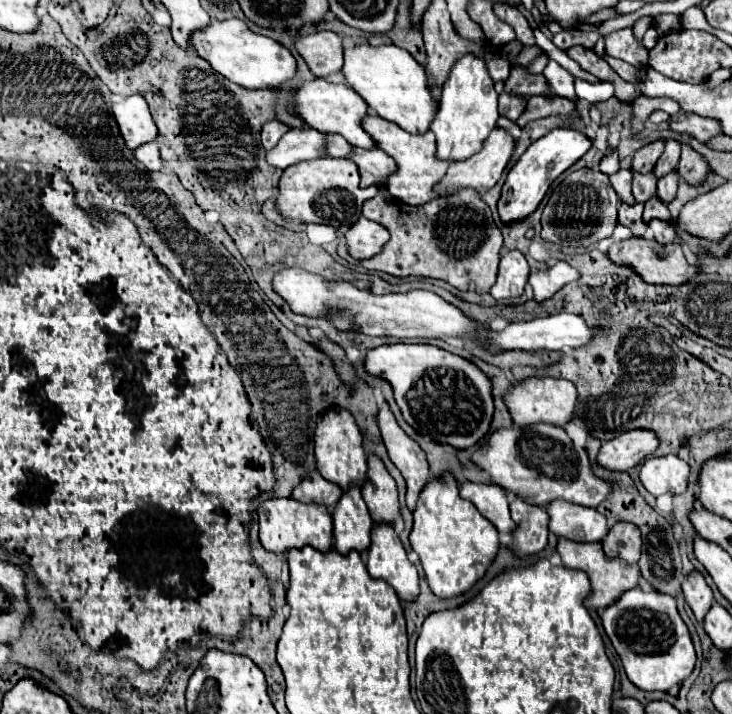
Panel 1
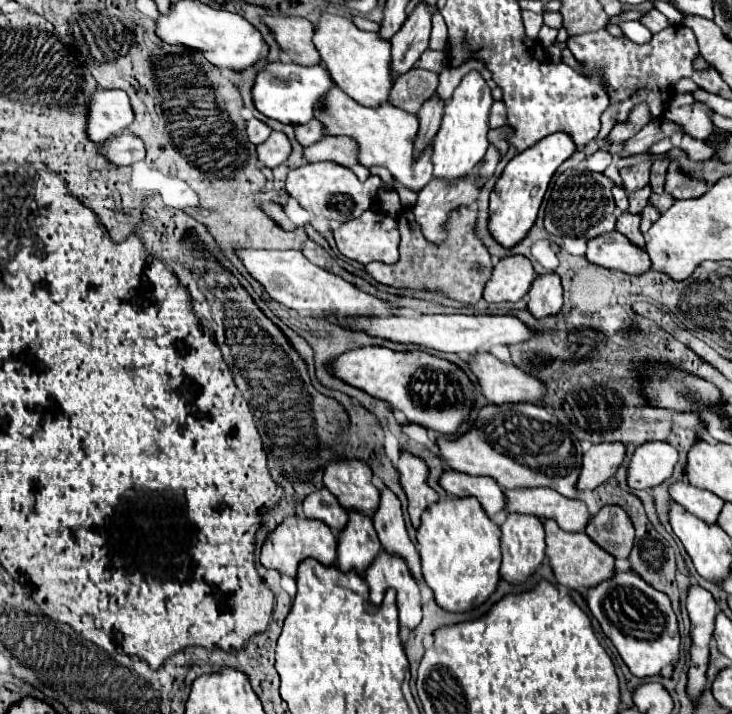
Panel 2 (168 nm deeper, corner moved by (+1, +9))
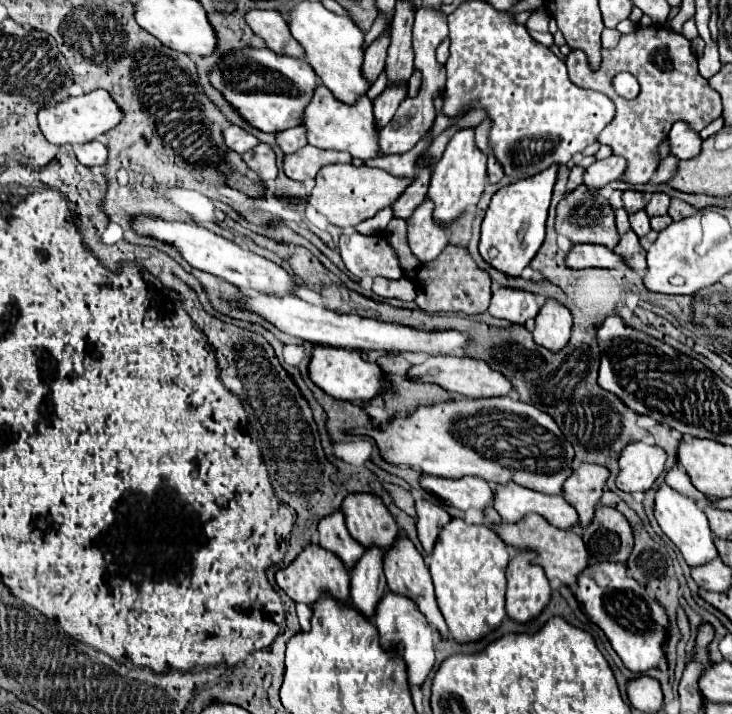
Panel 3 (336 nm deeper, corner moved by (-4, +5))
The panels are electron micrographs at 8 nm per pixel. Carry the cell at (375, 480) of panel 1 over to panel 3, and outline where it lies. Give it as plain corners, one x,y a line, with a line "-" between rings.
401,530
393,542
395,546
389,546
389,550
385,550
385,576
387,576
387,586
389,590
397,592
397,594
405,594
409,596
411,600
417,602
419,610
427,616
427,620
441,632
441,636
449,636
449,630
447,630
447,624
445,624
445,618
437,606
437,598
433,594
433,582
431,582
431,574
429,574
429,568
423,560
423,556
419,554
419,550
415,548
415,544
407,538
407,534

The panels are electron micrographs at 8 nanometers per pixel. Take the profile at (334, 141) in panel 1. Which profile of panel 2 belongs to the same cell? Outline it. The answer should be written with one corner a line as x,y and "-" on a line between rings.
310,120
308,124
302,124
302,126
296,126
294,128
294,134
296,134
296,140
302,144
302,146
310,146
312,142
320,140
324,134
322,134
322,126
320,122
316,120

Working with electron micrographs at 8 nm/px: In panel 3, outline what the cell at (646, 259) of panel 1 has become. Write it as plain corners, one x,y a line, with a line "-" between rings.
575,244
567,254
567,266
581,270
581,268
615,268
623,266
619,254
609,250
607,246
597,244

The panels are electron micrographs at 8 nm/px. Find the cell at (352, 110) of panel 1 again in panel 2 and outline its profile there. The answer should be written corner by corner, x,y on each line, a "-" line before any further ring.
268,62
264,68
258,70
254,86
250,90
254,106
272,120
278,120
282,124
306,124
314,118
314,104
330,90
334,88
334,82
330,82
328,72
318,66
300,66
294,62

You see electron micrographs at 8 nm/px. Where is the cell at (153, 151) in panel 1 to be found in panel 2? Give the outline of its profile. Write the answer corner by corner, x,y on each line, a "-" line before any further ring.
128,132
102,142
98,152
116,166
130,166
138,160
144,160
144,144
140,144
140,140
132,138

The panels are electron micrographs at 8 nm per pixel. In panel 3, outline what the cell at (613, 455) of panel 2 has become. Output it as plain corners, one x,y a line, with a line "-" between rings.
585,462
569,476
569,482
565,482
563,496
571,506
575,506
581,528
593,520
595,504
603,494
603,486
607,478
609,478
609,470
605,470
605,466

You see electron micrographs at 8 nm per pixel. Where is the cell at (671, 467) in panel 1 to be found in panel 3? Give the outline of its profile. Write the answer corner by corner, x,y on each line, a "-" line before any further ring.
631,442
619,458
617,488
623,492
647,492
665,470
667,452
661,446

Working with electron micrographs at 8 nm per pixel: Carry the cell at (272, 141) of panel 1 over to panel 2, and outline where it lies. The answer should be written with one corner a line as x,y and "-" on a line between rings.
256,118
246,120
246,134
248,134
248,140
250,140
252,144
264,142
264,140
270,136
270,132
272,132
272,130
270,130
264,122
260,122
260,120
256,120

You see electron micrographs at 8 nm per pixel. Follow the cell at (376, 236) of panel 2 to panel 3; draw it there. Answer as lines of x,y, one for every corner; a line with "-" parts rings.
357,230
347,232
339,240
341,258
351,274
357,278
401,278
403,270
399,264
399,256
389,244
385,234
365,236

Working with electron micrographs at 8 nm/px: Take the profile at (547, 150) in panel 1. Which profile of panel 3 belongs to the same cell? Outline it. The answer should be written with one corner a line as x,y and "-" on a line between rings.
549,166
549,170
535,174
533,178
523,178
513,184
503,186
491,198
487,214
481,226
481,242
479,252
493,268
519,276
521,270
531,262
545,238
545,220
551,202
551,192
557,180
559,166

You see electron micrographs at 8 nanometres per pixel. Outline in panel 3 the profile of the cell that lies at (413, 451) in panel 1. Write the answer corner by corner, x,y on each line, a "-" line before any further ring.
423,498
415,502
415,508
417,508
417,534
419,534
419,540
421,540
423,548
427,552
431,552
439,530
451,520
451,516
441,506
431,504

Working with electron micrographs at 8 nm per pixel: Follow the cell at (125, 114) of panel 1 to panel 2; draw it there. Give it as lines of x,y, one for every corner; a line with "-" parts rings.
96,90
88,102
86,136
92,142
106,142
114,132
126,130
134,120
128,94
122,90

